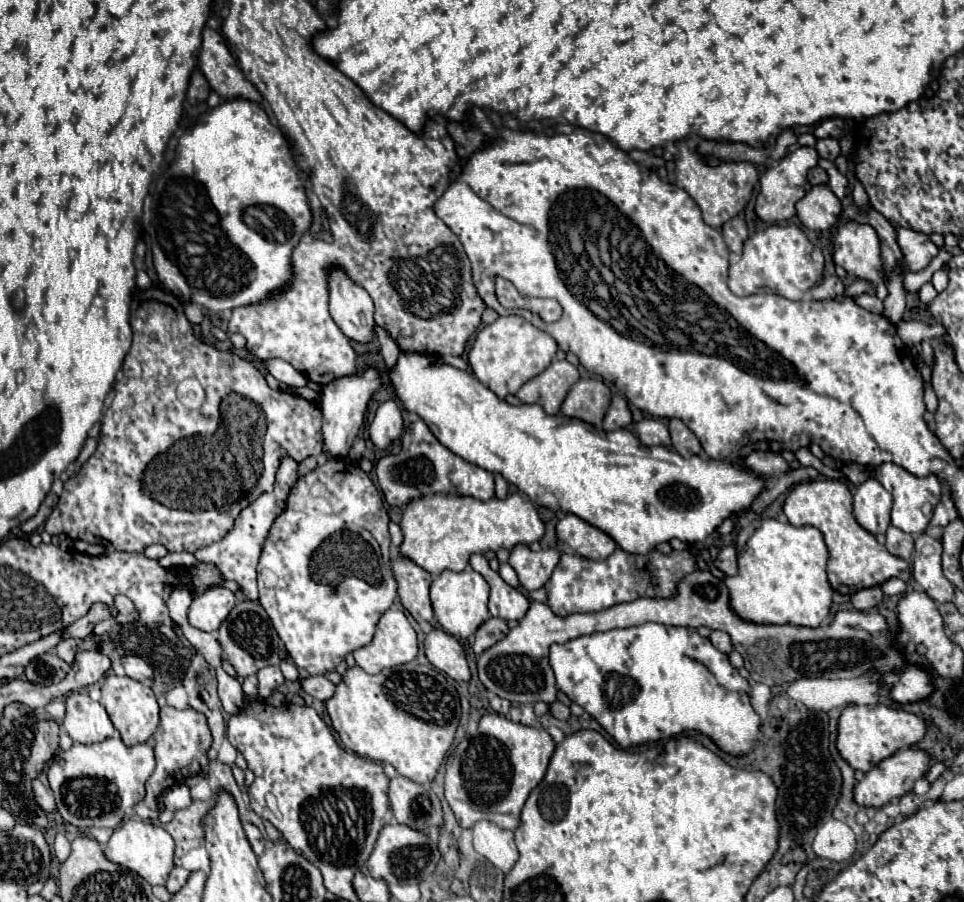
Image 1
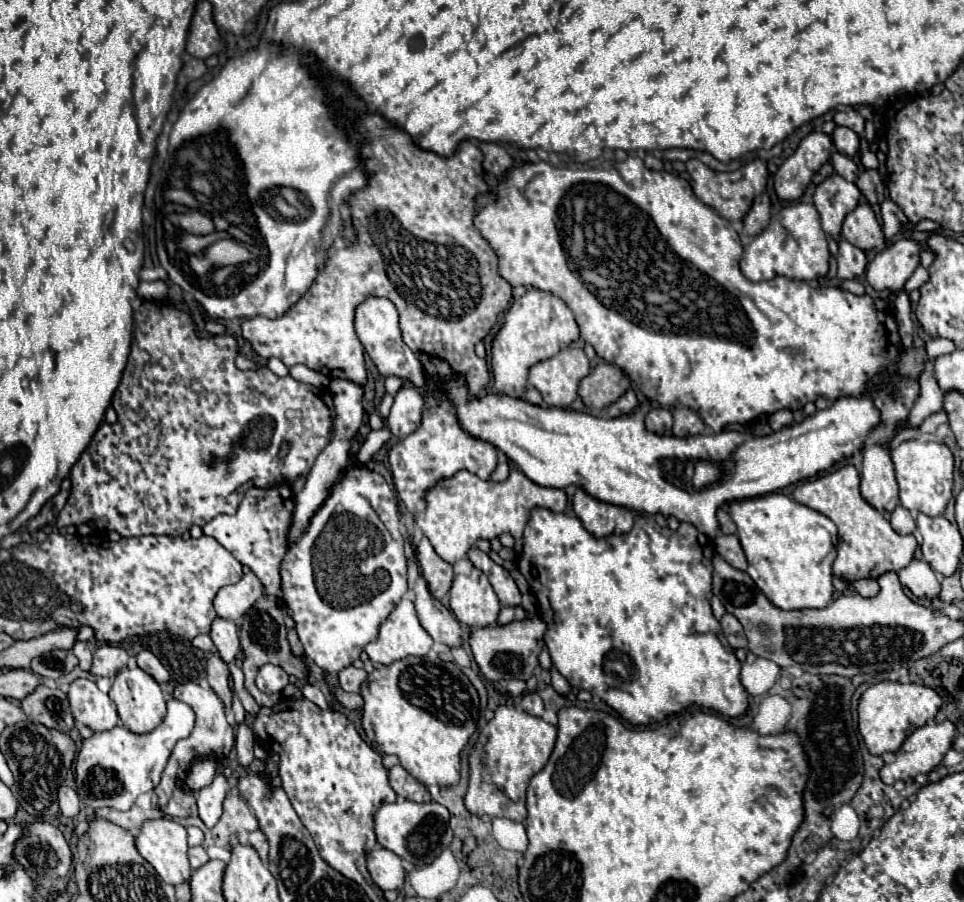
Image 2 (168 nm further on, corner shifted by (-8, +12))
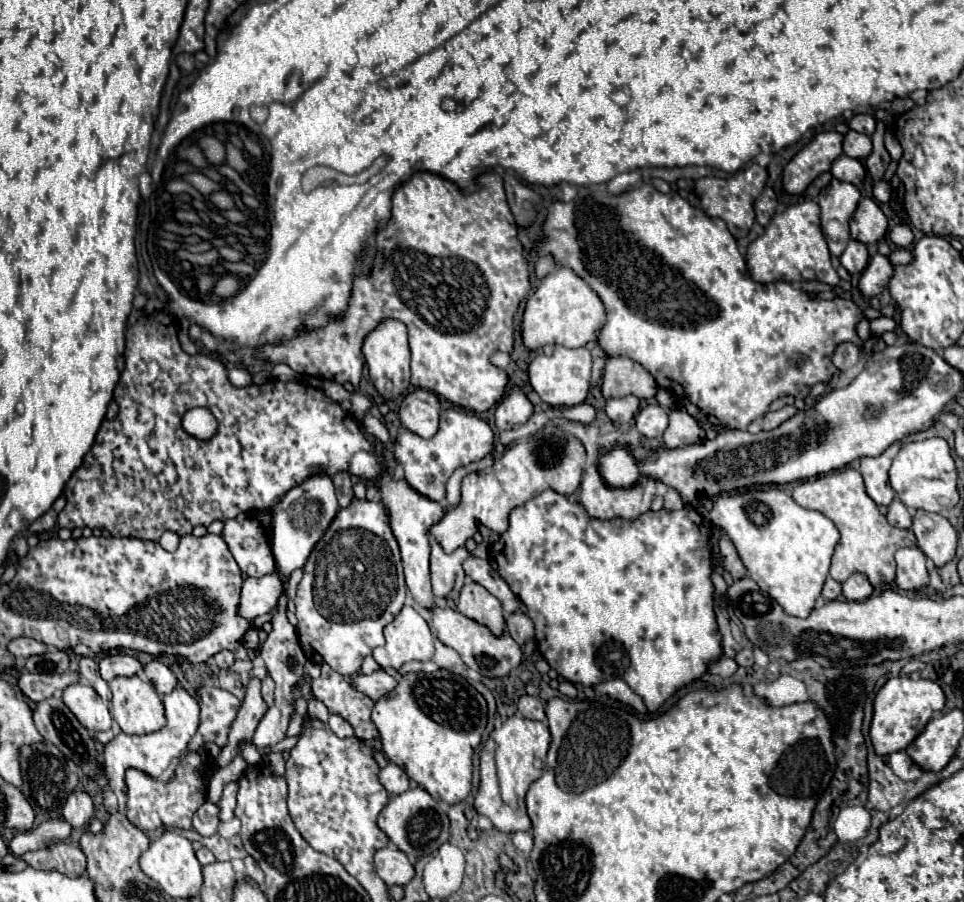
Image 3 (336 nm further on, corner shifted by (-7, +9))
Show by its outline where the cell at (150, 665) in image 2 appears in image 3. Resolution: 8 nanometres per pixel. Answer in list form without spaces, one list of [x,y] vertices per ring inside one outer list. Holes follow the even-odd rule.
[[[161,662],[145,664],[145,676],[149,678],[149,682],[153,684],[153,688],[159,694],[169,694],[177,686],[175,674],[165,664],[161,664]]]

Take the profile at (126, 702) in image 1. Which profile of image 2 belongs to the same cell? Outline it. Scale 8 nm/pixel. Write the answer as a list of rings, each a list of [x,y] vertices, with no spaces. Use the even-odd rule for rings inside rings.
[[[140,667],[122,669],[116,675],[116,679],[110,687],[110,699],[116,703],[118,715],[124,723],[124,727],[130,729],[132,733],[150,733],[162,721],[162,717],[166,713],[166,697],[162,693],[160,685],[156,683],[156,679],[152,675],[148,675]]]

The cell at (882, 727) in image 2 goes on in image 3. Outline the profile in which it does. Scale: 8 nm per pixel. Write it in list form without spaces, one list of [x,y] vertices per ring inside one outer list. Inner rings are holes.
[[[897,676],[897,678],[889,678],[883,684],[879,694],[875,696],[873,706],[875,706],[875,714],[869,736],[875,752],[881,756],[889,756],[893,752],[905,750],[923,732],[931,716],[945,706],[945,694],[941,686],[933,680],[925,680],[925,678],[911,680],[909,676]]]

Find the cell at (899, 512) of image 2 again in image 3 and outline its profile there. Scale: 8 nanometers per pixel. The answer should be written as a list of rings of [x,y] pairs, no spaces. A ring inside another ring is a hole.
[[[893,498],[893,502],[889,504],[887,520],[889,520],[891,526],[909,528],[909,526],[911,526],[911,512],[909,512],[909,508],[907,508],[899,498]]]

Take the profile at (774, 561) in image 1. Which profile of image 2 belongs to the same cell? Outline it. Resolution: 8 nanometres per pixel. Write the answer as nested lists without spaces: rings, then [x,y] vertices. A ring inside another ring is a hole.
[[[782,493],[730,503],[738,539],[748,559],[746,573],[780,609],[824,609],[834,597],[832,563],[836,559],[836,525],[822,513]]]

